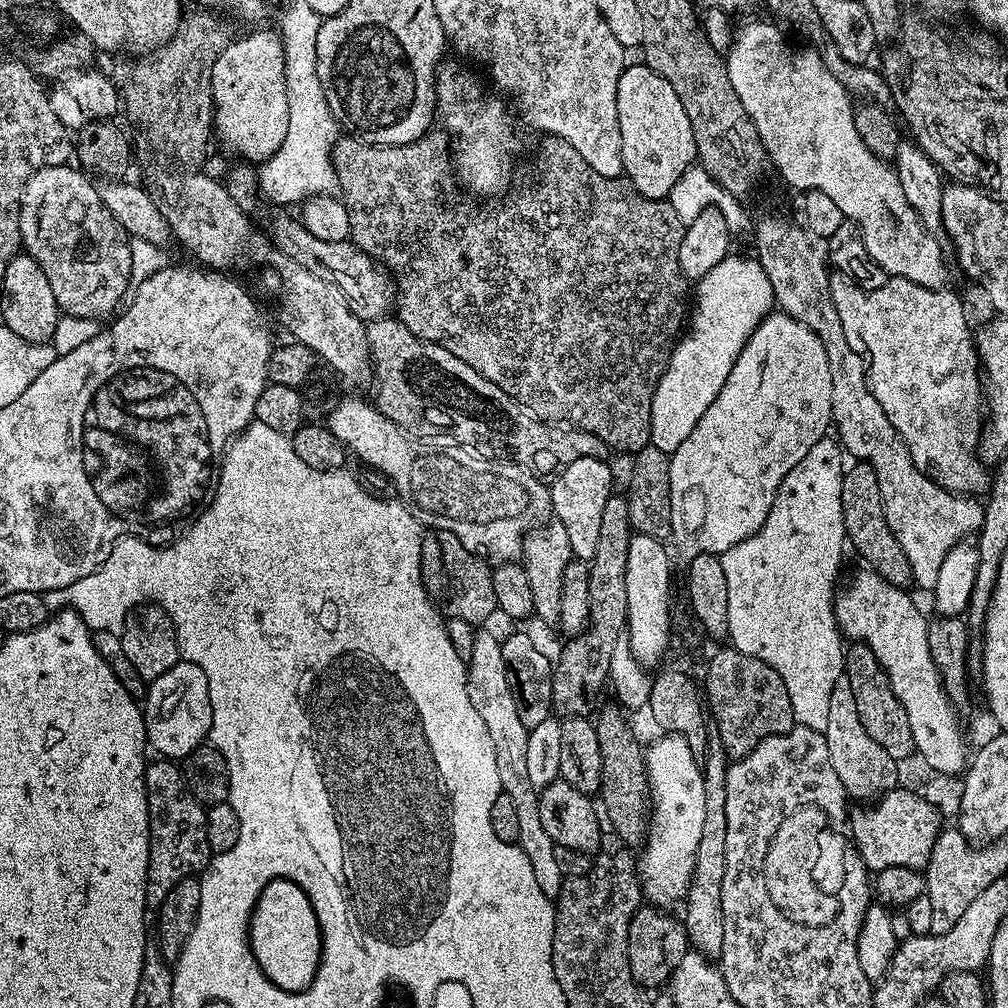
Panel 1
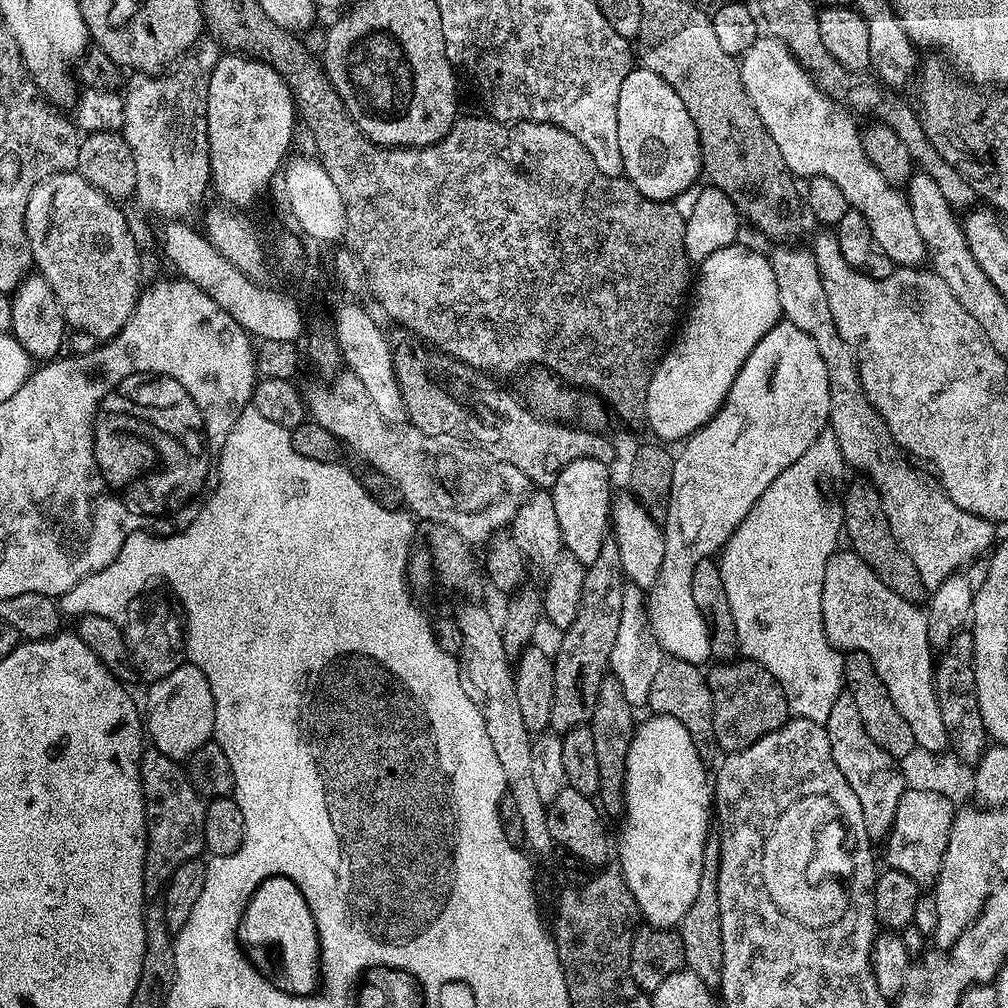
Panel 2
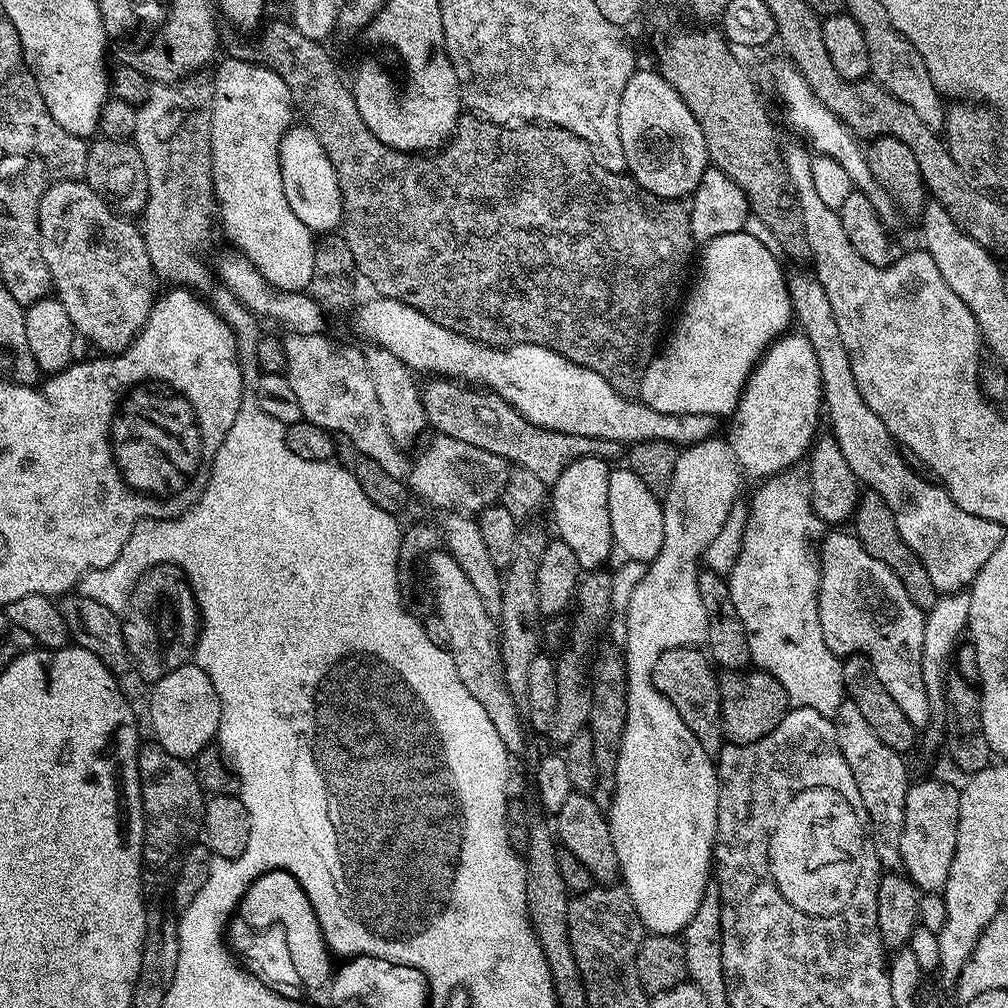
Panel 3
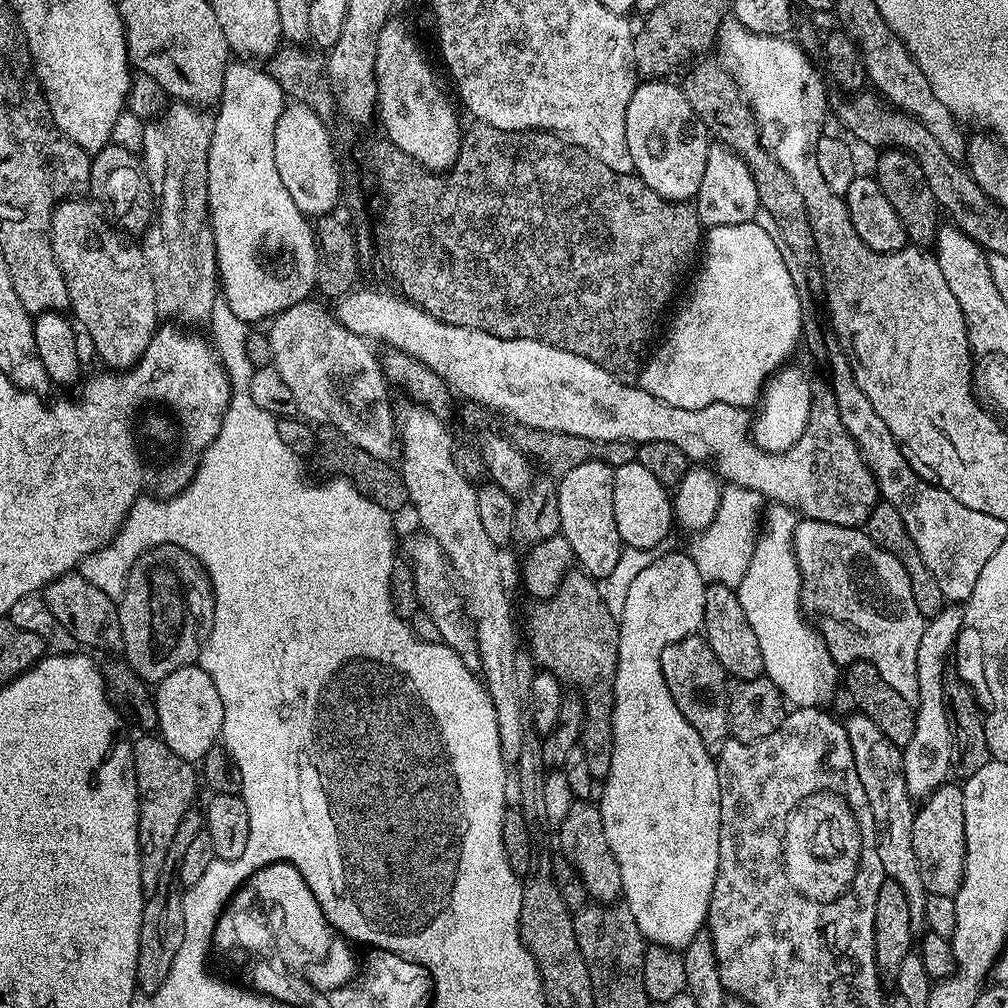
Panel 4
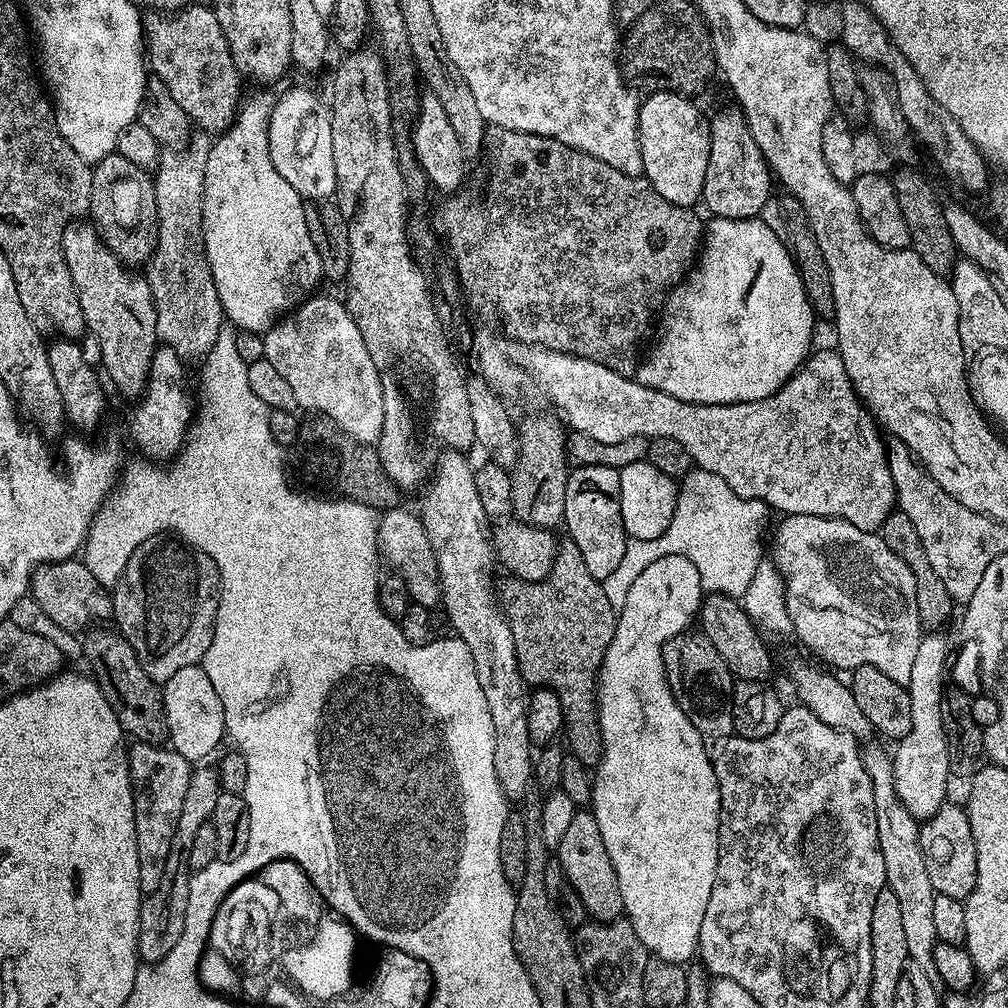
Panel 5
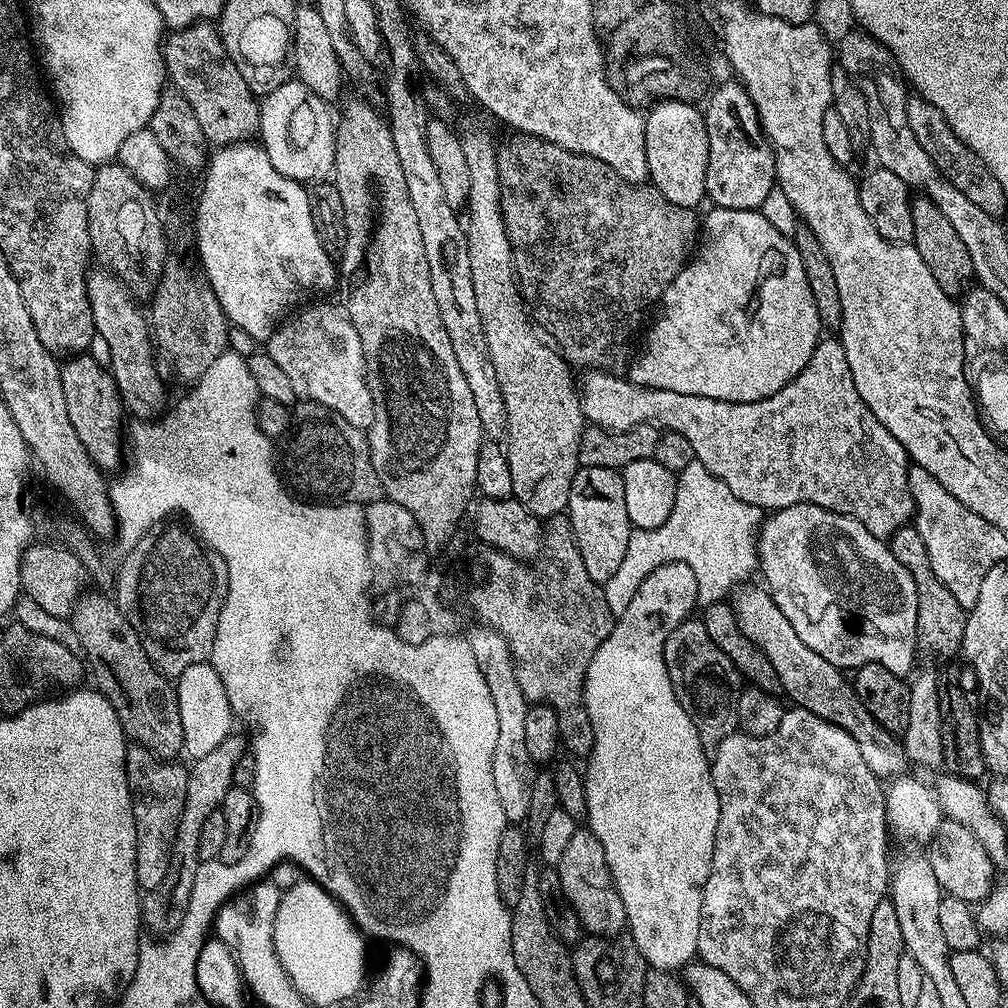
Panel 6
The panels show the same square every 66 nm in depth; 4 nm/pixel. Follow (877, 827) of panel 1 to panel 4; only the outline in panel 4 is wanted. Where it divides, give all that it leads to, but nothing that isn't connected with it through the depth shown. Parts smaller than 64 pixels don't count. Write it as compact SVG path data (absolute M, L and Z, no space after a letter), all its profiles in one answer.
M945 782L940 788L934 789L924 804L915 809L916 817L912 826L912 846L914 858L918 860L918 870L922 874L924 888L930 894L942 894L955 897L964 877L964 859L966 858L966 822L962 818L962 798L964 789L959 783Z

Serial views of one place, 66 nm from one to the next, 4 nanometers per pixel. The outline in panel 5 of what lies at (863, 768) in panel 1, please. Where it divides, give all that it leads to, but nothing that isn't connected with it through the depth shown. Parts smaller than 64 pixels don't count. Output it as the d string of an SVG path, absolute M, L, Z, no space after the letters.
M863 745L860 758L870 774L870 782L874 786L874 810L878 822L878 846L882 850L882 862L886 866L886 887L894 890L902 910L902 922L906 934L906 950L909 961L925 972L935 973L932 951L937 939L934 934L934 917L932 907L937 896L930 886L930 874L926 874L926 862L922 858L920 845L920 824L912 816L906 806L902 806L902 798L898 798L898 790L894 790L894 766L892 756L883 748L885 745Z

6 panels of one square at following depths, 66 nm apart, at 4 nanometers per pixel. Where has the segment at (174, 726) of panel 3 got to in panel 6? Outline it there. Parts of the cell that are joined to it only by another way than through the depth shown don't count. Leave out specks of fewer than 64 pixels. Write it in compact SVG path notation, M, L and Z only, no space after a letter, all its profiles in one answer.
M208 662L186 666L186 670L175 677L174 687L178 698L178 718L182 722L184 752L190 754L192 760L197 760L202 758L202 754L210 754L218 742L233 735L234 713L230 698L226 698L226 688L222 686L222 678L218 678L218 670L214 670Z

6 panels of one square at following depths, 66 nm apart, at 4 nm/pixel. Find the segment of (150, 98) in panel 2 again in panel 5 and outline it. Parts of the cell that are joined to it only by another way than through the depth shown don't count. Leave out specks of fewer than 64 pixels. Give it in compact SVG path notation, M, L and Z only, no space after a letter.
M193 135L183 150L165 151L154 169L156 249L146 265L146 279L152 291L159 343L172 348L188 362L207 356L226 324L202 234L204 175L209 147L207 135Z

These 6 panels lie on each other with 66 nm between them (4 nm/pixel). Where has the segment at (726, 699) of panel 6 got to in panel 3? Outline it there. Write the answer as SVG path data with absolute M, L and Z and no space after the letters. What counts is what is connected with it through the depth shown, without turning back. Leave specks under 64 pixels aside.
M699 647L666 650L658 658L658 666L654 666L652 681L663 696L670 698L682 722L690 726L690 734L698 738L698 746L708 756L719 757L726 741L720 730L720 681L711 659Z

